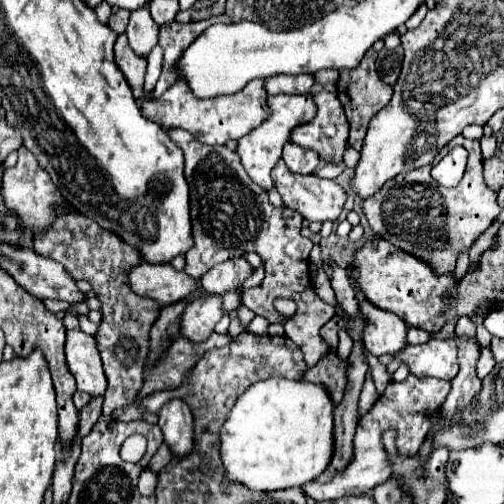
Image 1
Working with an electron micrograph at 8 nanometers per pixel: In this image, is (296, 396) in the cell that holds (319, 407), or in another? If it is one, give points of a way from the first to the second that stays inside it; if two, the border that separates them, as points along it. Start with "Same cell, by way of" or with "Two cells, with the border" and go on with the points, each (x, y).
Same cell, by way of (308, 399)

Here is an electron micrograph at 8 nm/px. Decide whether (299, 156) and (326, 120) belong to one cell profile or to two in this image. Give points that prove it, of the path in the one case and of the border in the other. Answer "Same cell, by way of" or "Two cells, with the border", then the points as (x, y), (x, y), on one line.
Two cells, with the border (291, 140), (293, 143), (297, 143), (297, 145), (300, 145), (301, 147), (312, 149), (313, 151), (315, 151), (315, 153), (318, 153), (320, 160)

